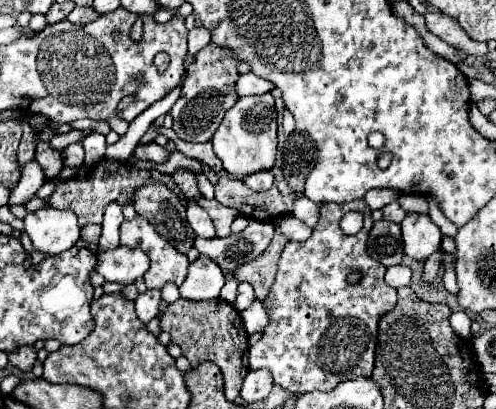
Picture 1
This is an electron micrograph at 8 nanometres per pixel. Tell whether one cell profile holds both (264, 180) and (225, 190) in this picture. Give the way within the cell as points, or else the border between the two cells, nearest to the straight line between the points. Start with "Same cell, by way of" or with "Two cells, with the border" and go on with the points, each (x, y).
Two cells, with the border (244, 180), (244, 183), (250, 189), (253, 189), (257, 192), (267, 191), (268, 189), (271, 189), (273, 186)

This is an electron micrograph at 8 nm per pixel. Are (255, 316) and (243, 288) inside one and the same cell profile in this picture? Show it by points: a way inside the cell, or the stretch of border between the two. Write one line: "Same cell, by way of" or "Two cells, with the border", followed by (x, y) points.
Two cells, with the border (240, 312), (248, 310), (248, 307), (251, 307), (256, 299)

